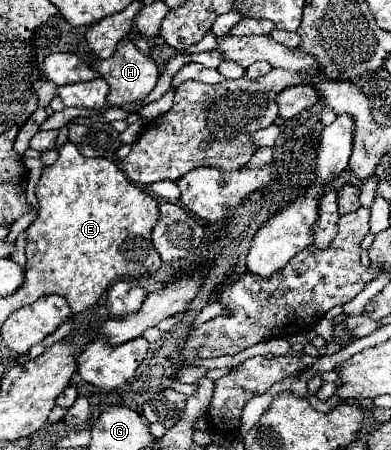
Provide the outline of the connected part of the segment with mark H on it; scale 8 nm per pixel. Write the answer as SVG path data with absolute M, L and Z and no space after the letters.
M123 38L117 44L117 50L111 58L107 60L97 60L93 62L93 70L103 76L103 80L109 84L109 96L107 102L111 106L123 106L125 102L135 102L145 98L157 84L159 78L159 68L151 56L145 56L129 38Z

